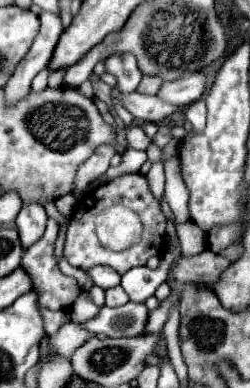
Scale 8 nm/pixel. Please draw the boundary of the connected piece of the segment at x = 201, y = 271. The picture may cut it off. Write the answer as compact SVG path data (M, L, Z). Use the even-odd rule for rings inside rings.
M204 250L196 256L180 256L172 268L170 278L176 284L188 282L214 282L218 274L230 266L230 260L214 254L212 250Z

